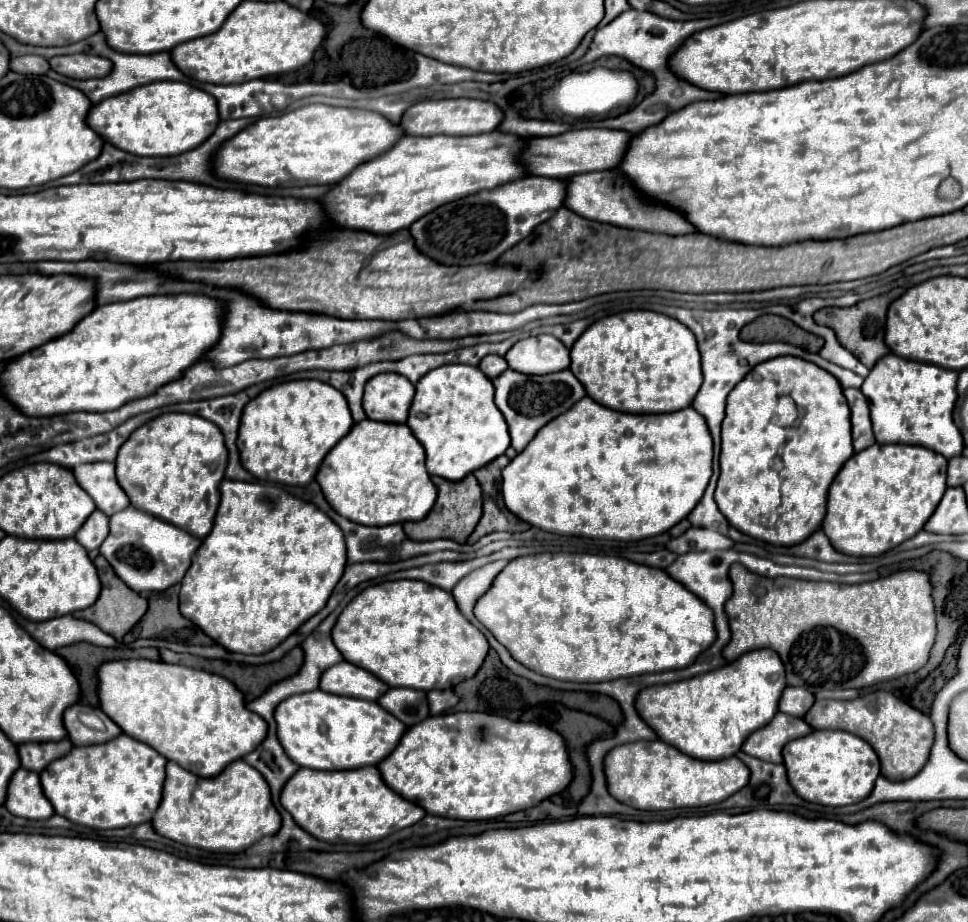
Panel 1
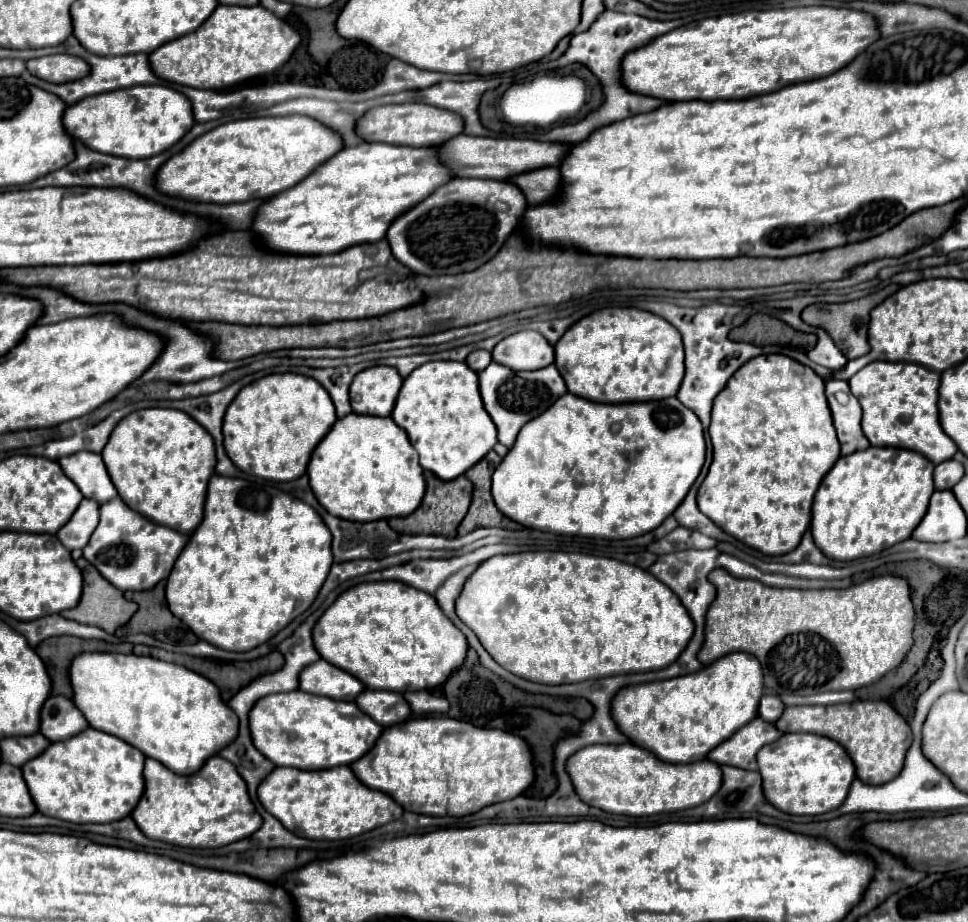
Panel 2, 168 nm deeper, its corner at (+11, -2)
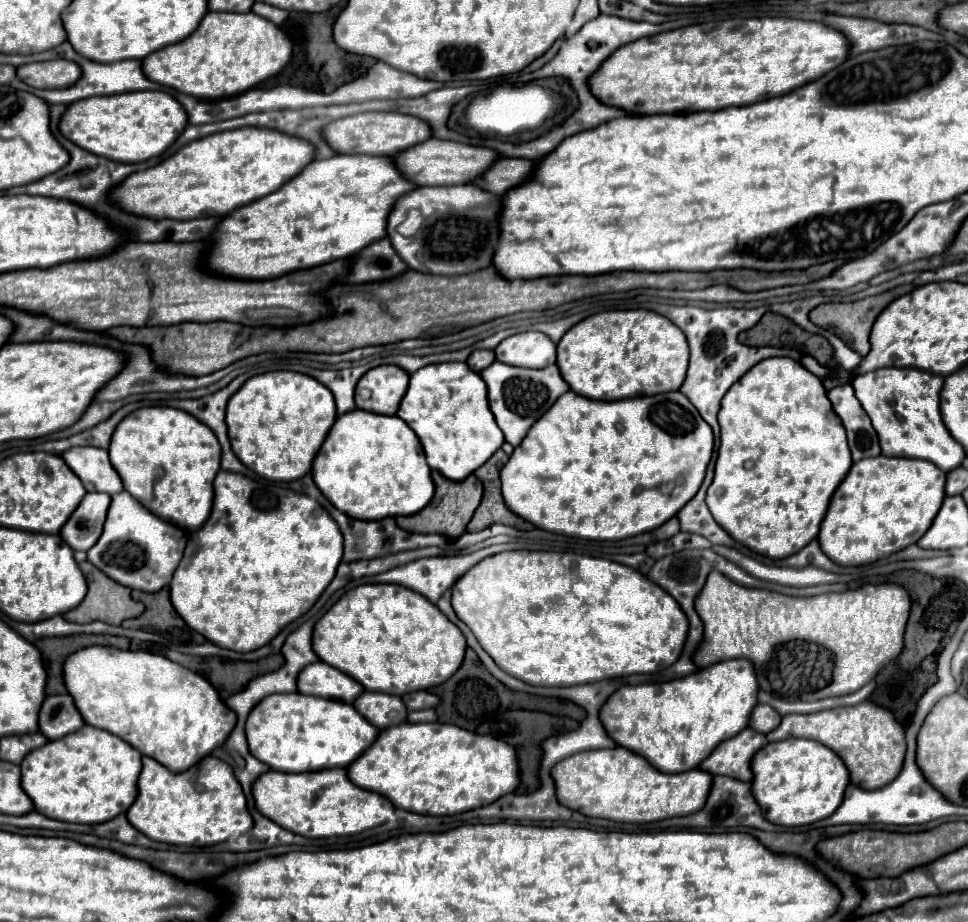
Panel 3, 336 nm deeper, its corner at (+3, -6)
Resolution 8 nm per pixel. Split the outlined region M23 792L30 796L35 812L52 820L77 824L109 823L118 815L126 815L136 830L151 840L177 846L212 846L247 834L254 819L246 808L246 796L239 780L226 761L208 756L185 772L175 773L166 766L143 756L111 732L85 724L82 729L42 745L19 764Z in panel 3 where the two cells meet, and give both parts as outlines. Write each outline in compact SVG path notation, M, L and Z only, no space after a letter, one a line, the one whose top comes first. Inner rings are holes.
M85 724L82 729L78 729L78 731L68 734L68 736L59 738L59 740L49 741L45 745L42 745L42 748L37 748L37 750L30 752L30 755L26 756L25 760L22 760L22 763L19 764L21 768L21 785L23 792L26 792L27 796L30 796L31 803L34 804L35 812L40 812L44 816L50 817L52 820L62 820L67 823L75 822L85 825L109 823L112 819L116 818L116 816L127 814L128 809L133 806L138 796L138 779L140 771L142 771L142 759L142 753L138 752L132 745L124 742L119 736L107 732L107 730Z
M143 756L138 796L128 809L127 820L151 840L177 846L212 846L247 834L254 819L246 808L246 796L226 761L208 756L185 772L175 773Z

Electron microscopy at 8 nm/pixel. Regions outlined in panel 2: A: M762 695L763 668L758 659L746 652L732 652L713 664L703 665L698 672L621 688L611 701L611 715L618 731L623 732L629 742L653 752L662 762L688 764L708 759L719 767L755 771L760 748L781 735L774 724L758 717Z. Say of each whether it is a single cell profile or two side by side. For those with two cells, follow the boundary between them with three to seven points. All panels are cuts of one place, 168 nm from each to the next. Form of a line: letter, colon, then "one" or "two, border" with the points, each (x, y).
A: two, border (757, 717), (754, 717), (712, 748), (706, 754), (706, 758)

